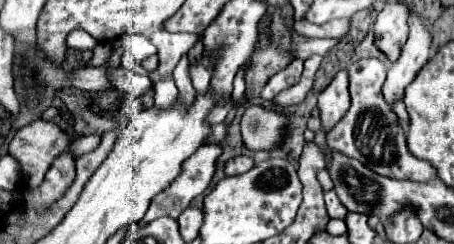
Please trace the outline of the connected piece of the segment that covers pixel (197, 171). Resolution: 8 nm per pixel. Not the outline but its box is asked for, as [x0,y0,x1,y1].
[136,142,220,228]

